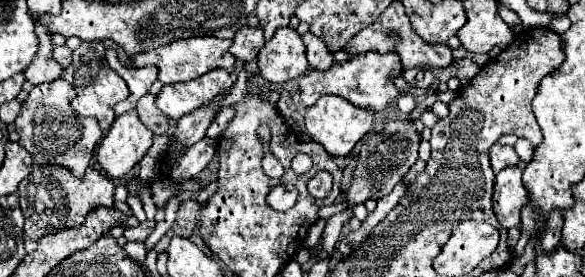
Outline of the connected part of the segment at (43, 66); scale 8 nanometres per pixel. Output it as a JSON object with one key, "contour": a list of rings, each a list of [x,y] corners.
{"contour":[[[36,24],[36,36],[40,40],[40,52],[38,56],[34,56],[34,64],[30,64],[30,68],[26,68],[26,80],[32,84],[42,84],[42,82],[50,82],[56,80],[62,74],[62,66],[52,58],[52,42],[50,36],[46,36],[46,28],[38,28]]]}

